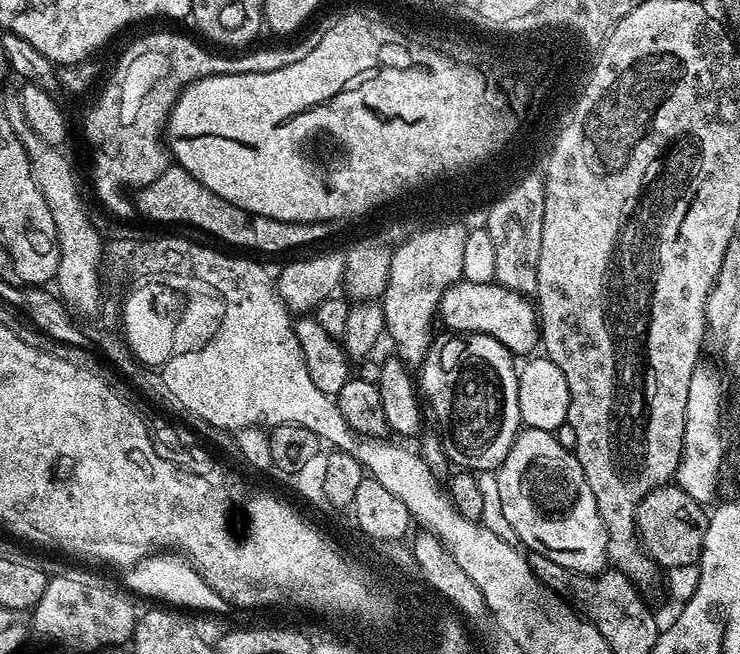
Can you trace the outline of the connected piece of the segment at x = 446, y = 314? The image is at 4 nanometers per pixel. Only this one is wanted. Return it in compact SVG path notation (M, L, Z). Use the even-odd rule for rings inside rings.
M461 279L460 283L450 285L440 299L438 320L439 323L444 323L448 327L447 331L452 334L481 332L498 338L502 346L506 346L509 352L517 357L522 356L520 358L535 353L541 343L540 322L533 301L527 295L511 292L509 288L503 288L495 282L479 284Z

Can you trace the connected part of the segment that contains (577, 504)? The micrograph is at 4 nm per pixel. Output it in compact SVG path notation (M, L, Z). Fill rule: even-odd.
M525 427L516 435L516 441L510 446L510 454L506 454L499 468L495 469L495 476L500 512L513 532L511 535L529 553L545 556L550 562L577 576L593 577L605 571L608 564L606 526L602 522L602 514L598 514L598 502L594 502L594 494L590 494L586 474L573 449L558 446L551 431Z

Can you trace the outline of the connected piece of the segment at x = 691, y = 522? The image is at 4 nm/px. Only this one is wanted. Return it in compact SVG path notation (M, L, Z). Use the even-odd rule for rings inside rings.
M675 483L656 488L638 502L636 511L636 535L644 553L661 569L674 566L690 566L697 563L702 554L702 542L706 538L709 513L705 505L694 502L692 498Z

